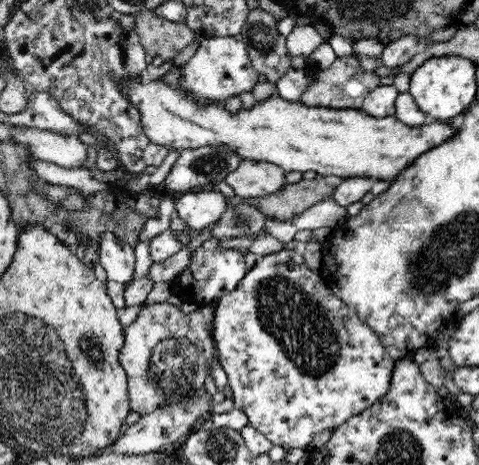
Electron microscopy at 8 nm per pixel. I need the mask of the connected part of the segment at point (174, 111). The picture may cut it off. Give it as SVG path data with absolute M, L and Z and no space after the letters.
M141 76L124 78L122 87L124 87L122 93L140 111L144 133L154 145L178 152L182 149L198 149L204 146L223 146L236 152L243 160L270 162L282 168L285 173L312 171L331 179L368 178L375 181L388 181L391 184L398 178L398 174L414 163L414 160L432 148L445 144L448 139L457 136L458 133L458 129L448 122L435 120L431 124L410 127L395 116L374 118L363 109L310 107L300 101L284 100L278 94L262 102L256 102L249 109L241 108L237 113L230 113L224 109L225 102L199 104L180 90L178 85L167 85L161 78L152 80L150 83L142 81Z

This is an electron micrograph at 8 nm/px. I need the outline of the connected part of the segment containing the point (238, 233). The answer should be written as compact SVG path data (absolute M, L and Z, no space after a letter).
M250 204L227 207L222 218L210 227L211 238L224 240L249 236L254 241L258 236L264 234L264 226L268 218L269 216L262 213L258 207Z

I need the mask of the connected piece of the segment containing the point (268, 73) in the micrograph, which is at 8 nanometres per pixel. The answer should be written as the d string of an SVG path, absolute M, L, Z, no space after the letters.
M258 6L249 11L246 22L240 32L246 45L250 62L259 74L265 74L267 80L273 83L280 80L291 67L291 56L288 54L287 42L284 35L278 31L277 25L278 20Z

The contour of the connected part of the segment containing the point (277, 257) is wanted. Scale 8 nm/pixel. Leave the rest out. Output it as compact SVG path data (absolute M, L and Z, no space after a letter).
M283 249L280 252L264 256L238 283L232 292L228 292L218 299L218 304L213 305L214 330L212 340L220 354L220 363L225 370L228 382L232 389L235 409L246 413L248 424L256 430L263 432L268 440L276 446L287 445L291 448L309 448L312 438L323 430L334 430L340 424L344 424L352 416L362 414L368 408L373 407L390 390L390 380L394 370L395 360L388 356L380 338L374 331L364 324L357 314L350 310L337 296L331 293L323 278L312 272L305 264L303 256L297 254L294 249Z

